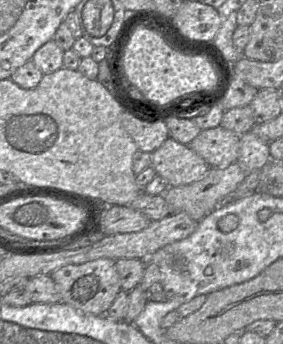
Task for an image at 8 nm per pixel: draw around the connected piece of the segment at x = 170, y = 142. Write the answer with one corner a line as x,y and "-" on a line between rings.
171,137
167,138
151,155
151,166
155,169
157,175
167,181
169,187
191,184
206,175
211,168
189,145
182,144

